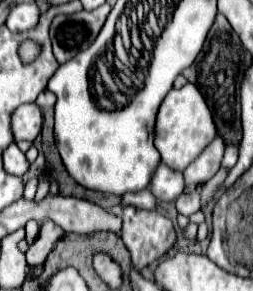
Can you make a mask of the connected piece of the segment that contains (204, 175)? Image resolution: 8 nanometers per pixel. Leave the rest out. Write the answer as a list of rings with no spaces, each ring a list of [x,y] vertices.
[[[215,137],[215,139],[203,149],[203,153],[201,153],[191,165],[187,165],[187,169],[183,171],[185,185],[193,185],[193,183],[199,185],[199,183],[209,181],[209,179],[219,171],[223,151],[225,151],[223,139],[221,139],[221,137]]]

